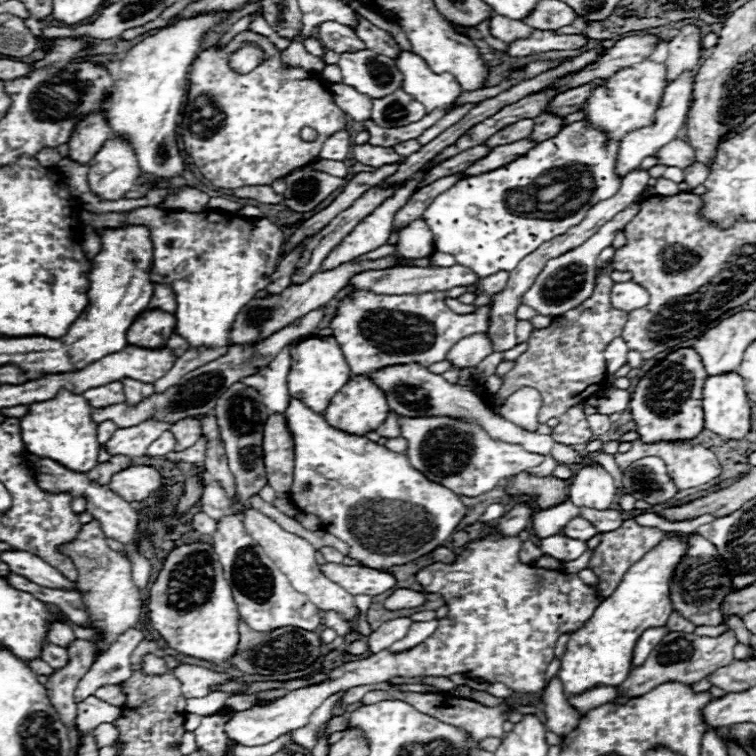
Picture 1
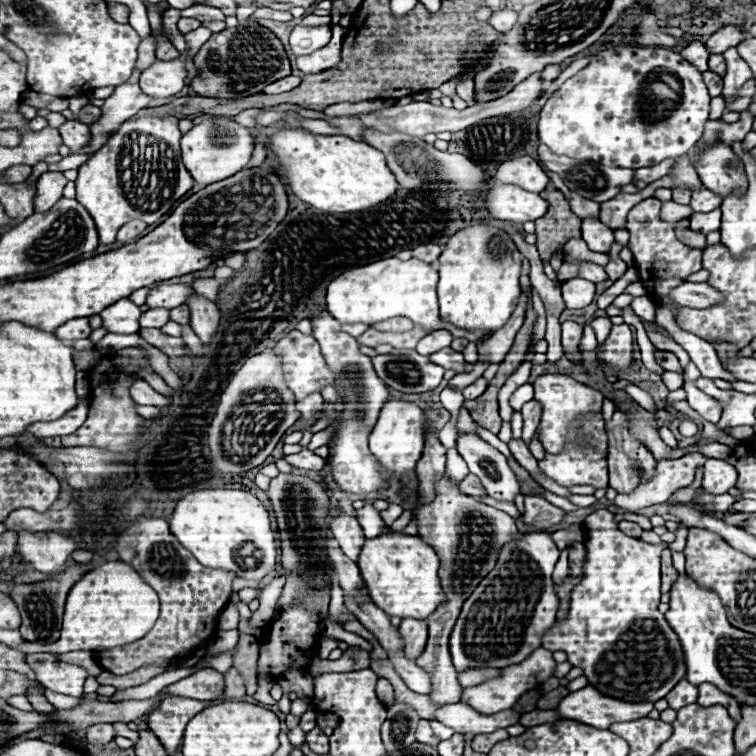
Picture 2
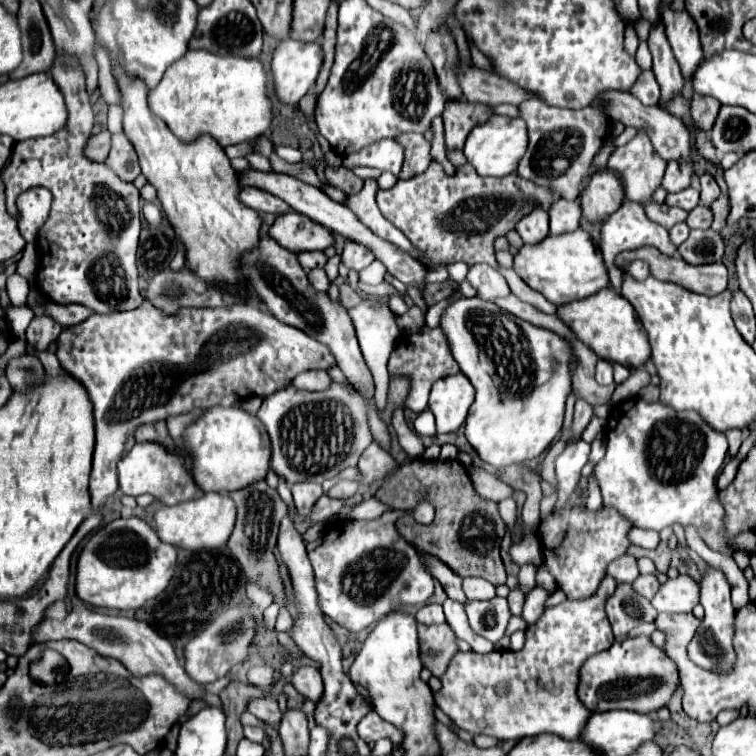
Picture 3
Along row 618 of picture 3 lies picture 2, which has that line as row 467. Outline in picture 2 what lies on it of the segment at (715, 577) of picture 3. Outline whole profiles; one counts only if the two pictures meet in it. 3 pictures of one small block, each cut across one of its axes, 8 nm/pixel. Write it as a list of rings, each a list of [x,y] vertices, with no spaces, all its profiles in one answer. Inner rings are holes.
[[[708,458],[704,464],[702,476],[702,490],[708,494],[726,494],[730,488],[736,486],[738,472],[724,460]]]

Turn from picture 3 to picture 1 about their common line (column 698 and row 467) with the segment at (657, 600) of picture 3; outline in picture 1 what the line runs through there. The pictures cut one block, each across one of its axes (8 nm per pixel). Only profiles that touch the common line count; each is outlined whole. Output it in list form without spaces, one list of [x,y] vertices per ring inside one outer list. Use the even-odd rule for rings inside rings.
[[[586,466],[580,468],[570,486],[570,500],[582,508],[608,510],[614,504],[618,488],[614,486],[612,476],[604,468]]]

